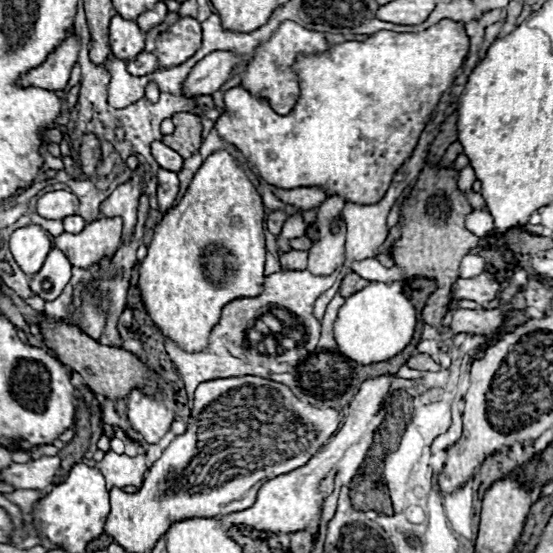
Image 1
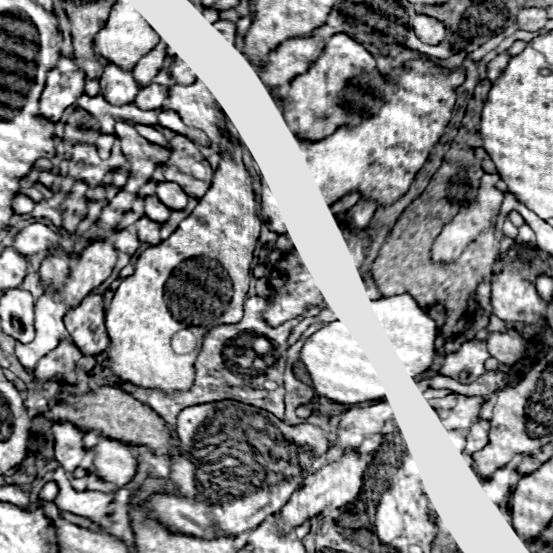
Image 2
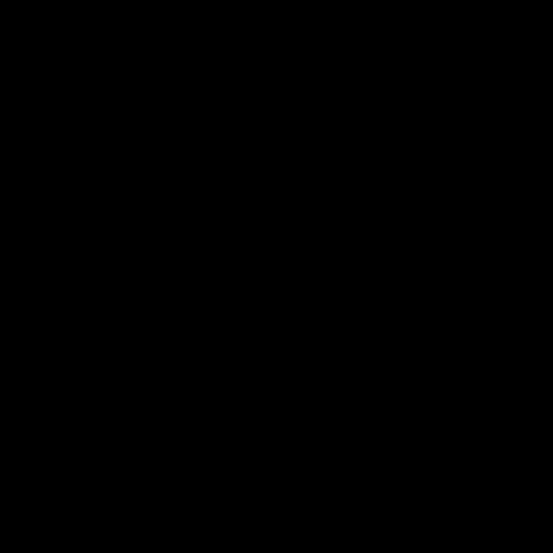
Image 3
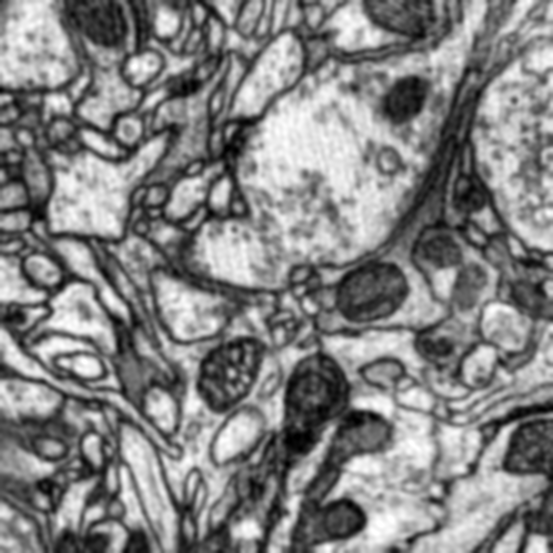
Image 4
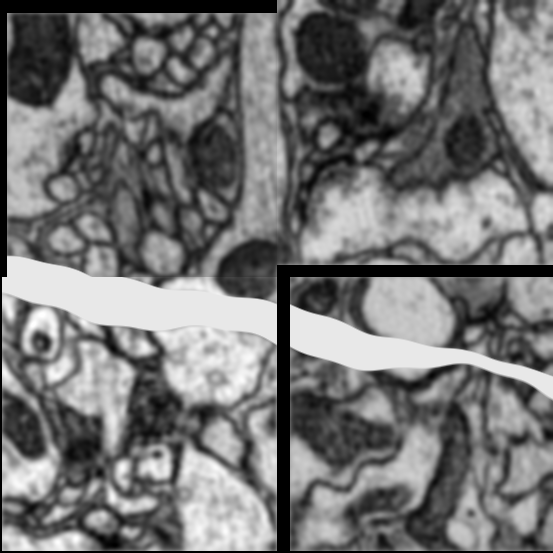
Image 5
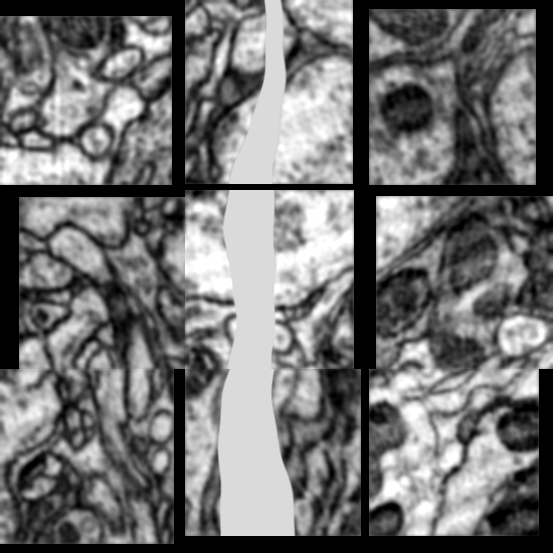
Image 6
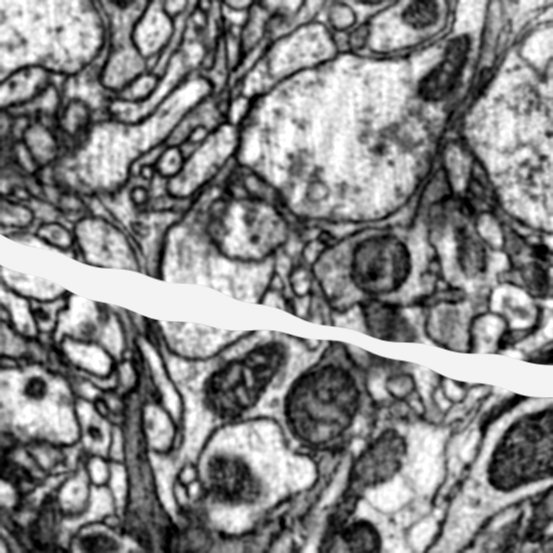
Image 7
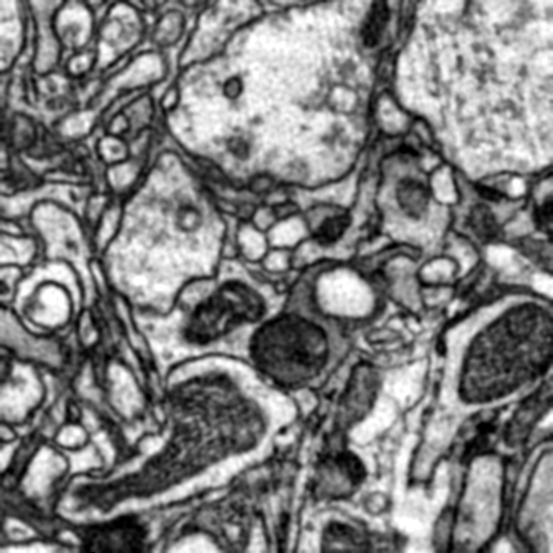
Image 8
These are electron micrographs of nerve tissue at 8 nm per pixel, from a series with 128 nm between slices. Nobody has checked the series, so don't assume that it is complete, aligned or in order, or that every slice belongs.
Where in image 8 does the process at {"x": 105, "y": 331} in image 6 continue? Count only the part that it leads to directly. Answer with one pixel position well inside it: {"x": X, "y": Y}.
{"x": 64, "y": 239}

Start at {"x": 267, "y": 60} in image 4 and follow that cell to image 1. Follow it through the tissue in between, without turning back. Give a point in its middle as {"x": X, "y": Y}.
{"x": 269, "y": 76}

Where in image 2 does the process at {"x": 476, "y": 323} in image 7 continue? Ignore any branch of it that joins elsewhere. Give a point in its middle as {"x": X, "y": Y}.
{"x": 512, "y": 299}

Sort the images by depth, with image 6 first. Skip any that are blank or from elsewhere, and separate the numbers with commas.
6, 4, 7, 8, 1, 2, 5

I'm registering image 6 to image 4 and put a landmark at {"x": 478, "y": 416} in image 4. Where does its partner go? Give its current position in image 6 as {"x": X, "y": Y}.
{"x": 463, "y": 396}

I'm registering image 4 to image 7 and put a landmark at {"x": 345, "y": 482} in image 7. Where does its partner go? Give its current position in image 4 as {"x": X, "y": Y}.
{"x": 333, "y": 457}

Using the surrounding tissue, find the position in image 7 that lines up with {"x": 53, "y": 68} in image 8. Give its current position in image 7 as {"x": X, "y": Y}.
{"x": 124, "y": 74}

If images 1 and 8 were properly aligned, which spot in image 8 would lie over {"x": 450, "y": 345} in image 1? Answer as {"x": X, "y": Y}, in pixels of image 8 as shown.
{"x": 421, "y": 319}

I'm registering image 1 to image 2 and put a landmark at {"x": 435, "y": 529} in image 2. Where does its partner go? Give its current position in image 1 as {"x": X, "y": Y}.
{"x": 447, "y": 493}

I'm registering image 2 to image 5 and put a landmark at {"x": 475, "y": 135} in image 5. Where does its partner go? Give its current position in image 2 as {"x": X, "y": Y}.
{"x": 469, "y": 166}

